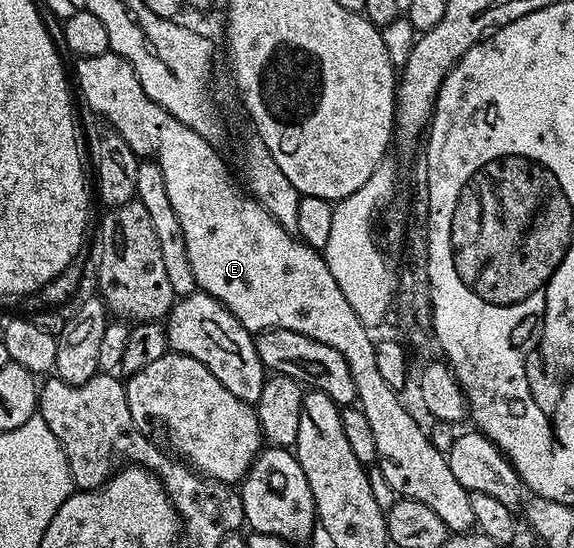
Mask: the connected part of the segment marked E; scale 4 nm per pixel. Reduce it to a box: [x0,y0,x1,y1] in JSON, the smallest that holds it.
[76,50,475,532]

